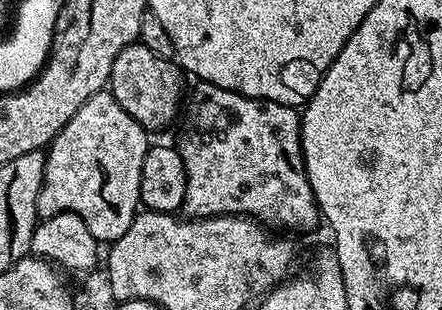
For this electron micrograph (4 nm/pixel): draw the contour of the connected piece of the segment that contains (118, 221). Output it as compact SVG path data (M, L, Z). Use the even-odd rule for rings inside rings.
M110 92L93 94L64 124L64 128L45 151L46 167L38 197L39 219L56 216L60 212L72 212L88 224L92 236L100 244L113 244L128 232L135 214L140 210L140 168L144 168L144 156L148 149L148 132L120 106Z

